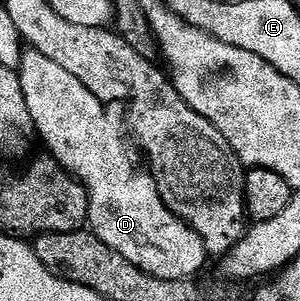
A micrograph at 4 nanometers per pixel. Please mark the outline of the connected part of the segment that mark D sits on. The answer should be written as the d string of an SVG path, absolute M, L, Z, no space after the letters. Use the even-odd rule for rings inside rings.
M29 50L22 55L19 65L19 75L21 77L21 92L25 95L25 105L27 106L27 110L33 119L33 126L36 135L39 137L40 143L42 140L42 142L49 147L46 148L48 155L52 156L53 159L65 169L66 173L68 173L68 175L76 181L76 183L82 184L86 192L89 194L88 227L91 229L93 235L97 236L98 239L103 241L103 243L110 247L111 250L117 251L119 255L122 255L123 258L127 260L127 262L133 263L139 270L146 272L146 274L154 276L157 279L187 280L196 277L196 272L204 266L205 260L207 261L207 253L201 238L191 227L189 227L189 225L185 224L184 221L177 217L176 214L164 204L164 200L160 197L160 192L155 184L140 183L137 178L132 176L131 171L118 168L116 160L113 158L113 135L111 134L111 130L109 128L111 121L105 119L105 116L101 115L101 110L105 105L101 103L99 98L93 96L93 94L91 94L91 92L89 92L89 90L87 90L87 88L79 82L78 78L74 78L73 75L68 73L68 71L63 70L62 67L58 66L54 62L51 62L51 60L45 58L43 54L37 51Z

